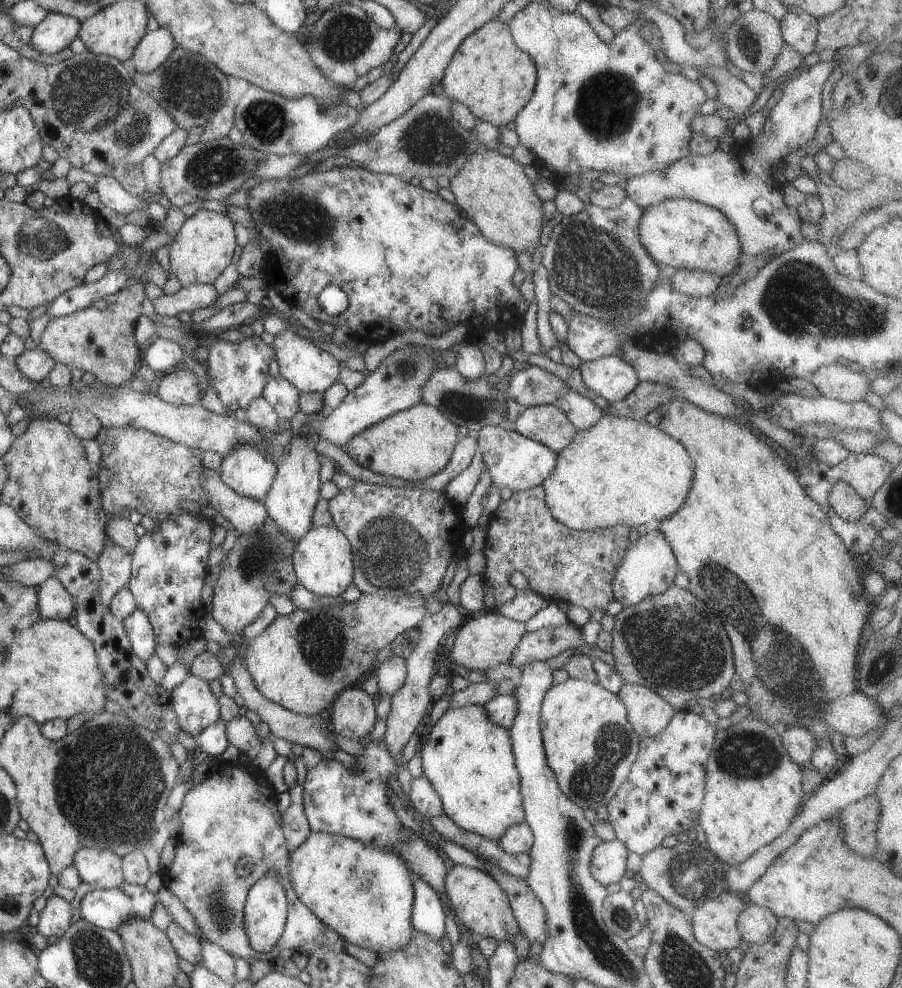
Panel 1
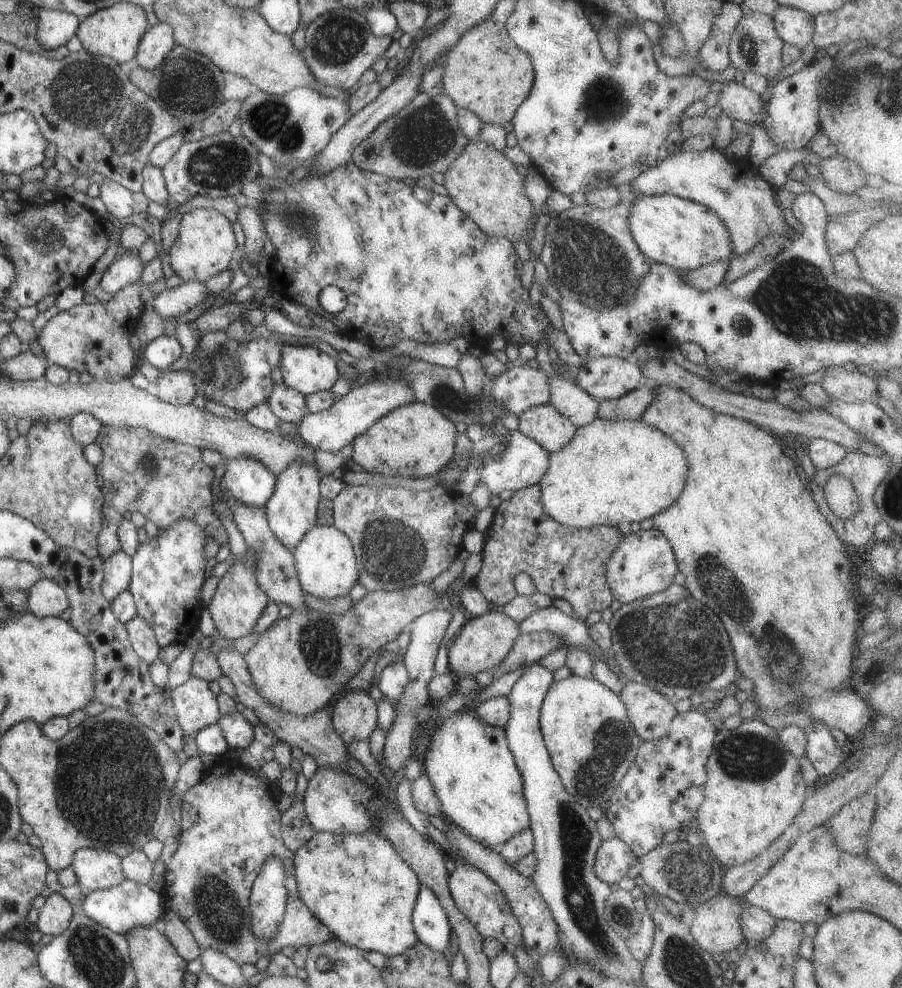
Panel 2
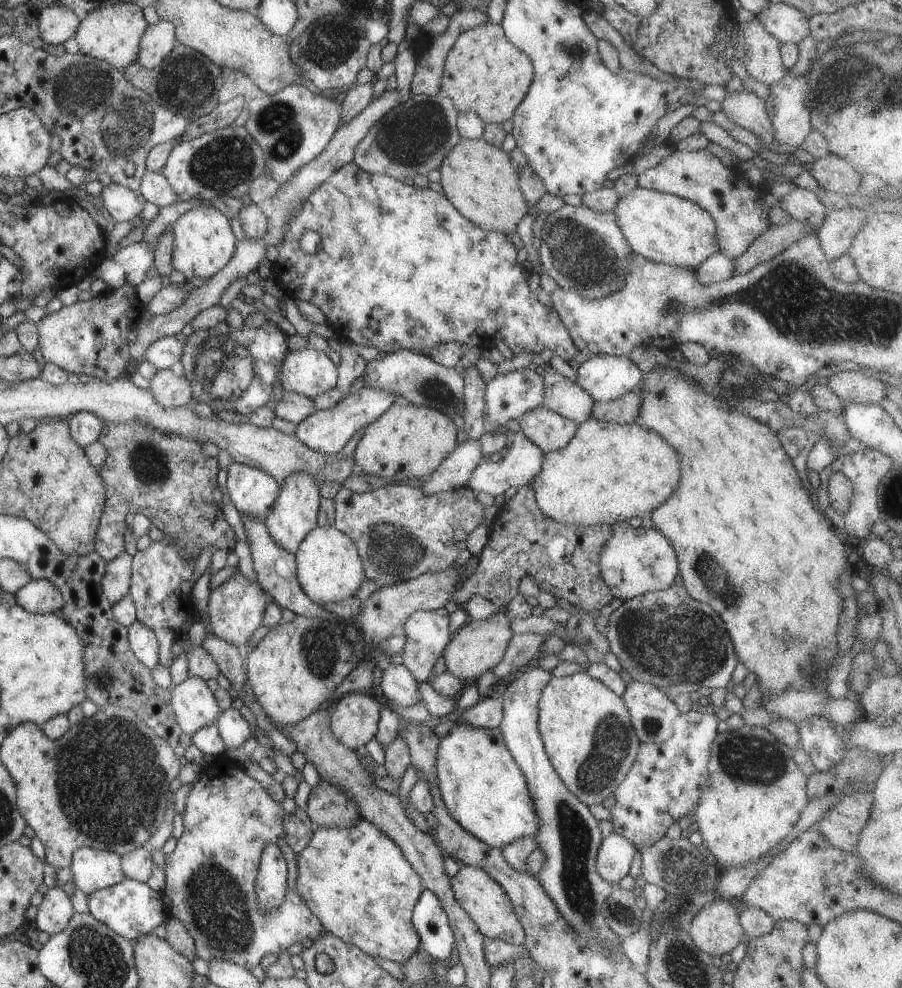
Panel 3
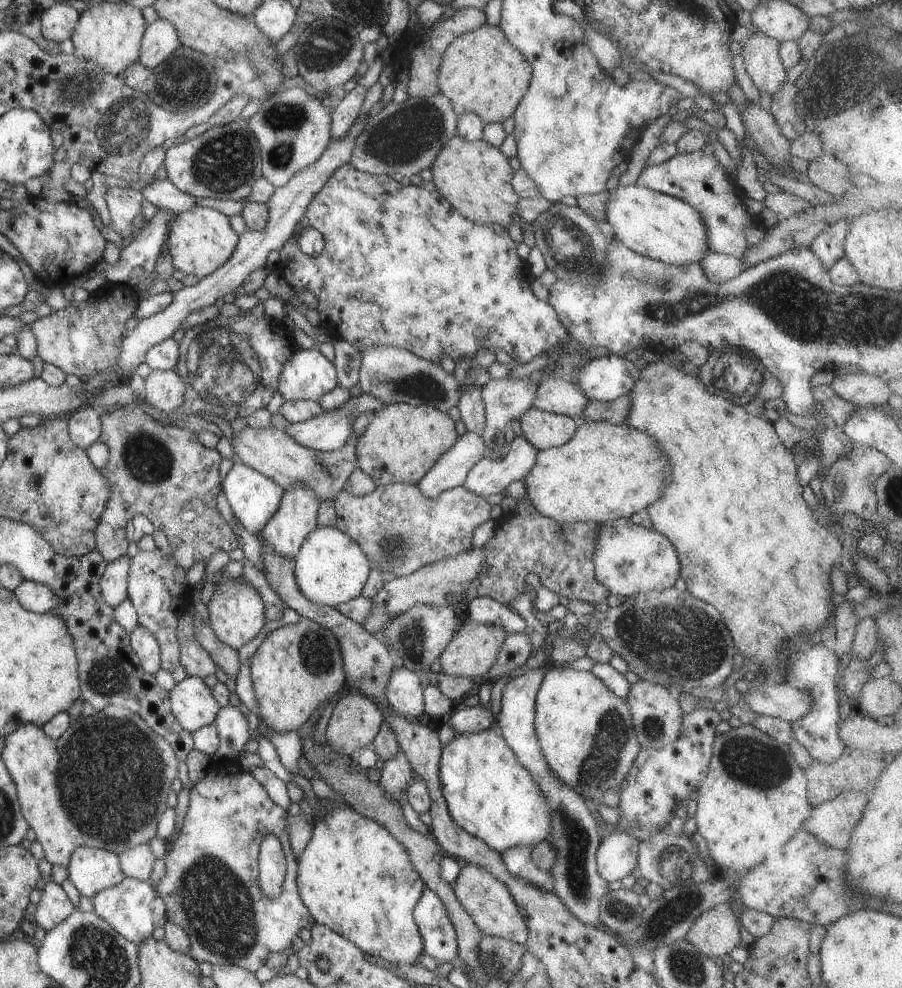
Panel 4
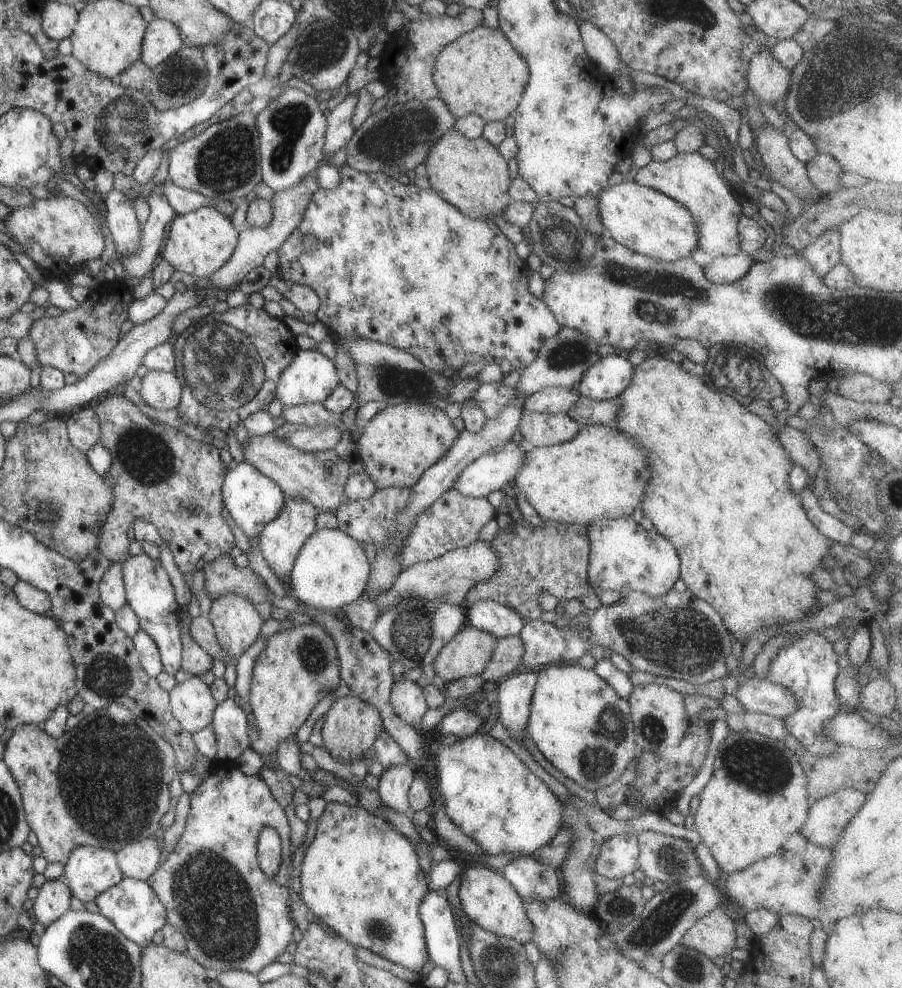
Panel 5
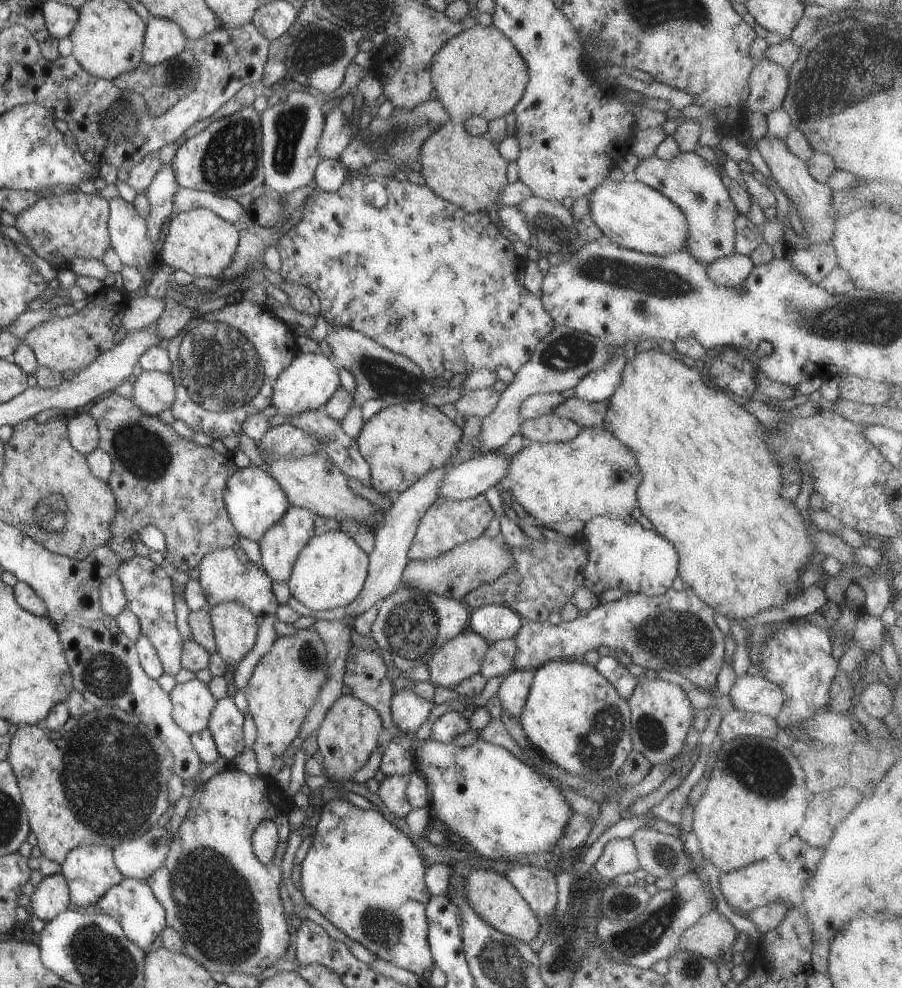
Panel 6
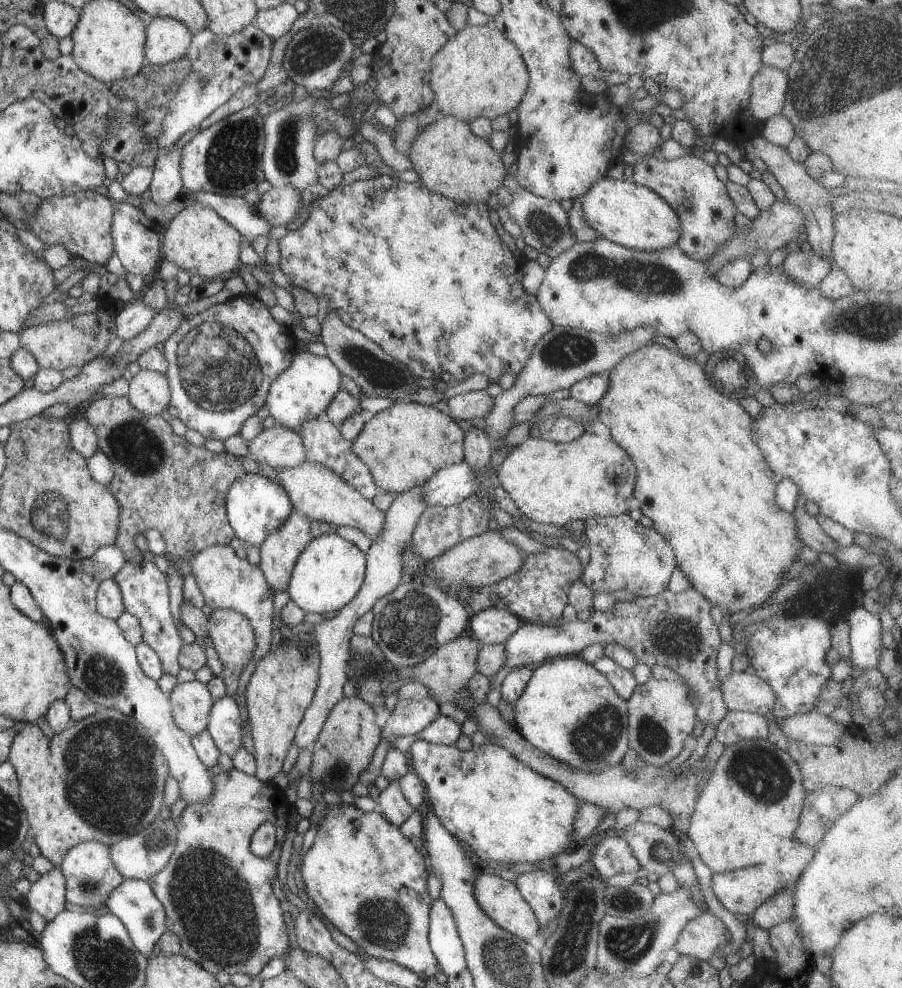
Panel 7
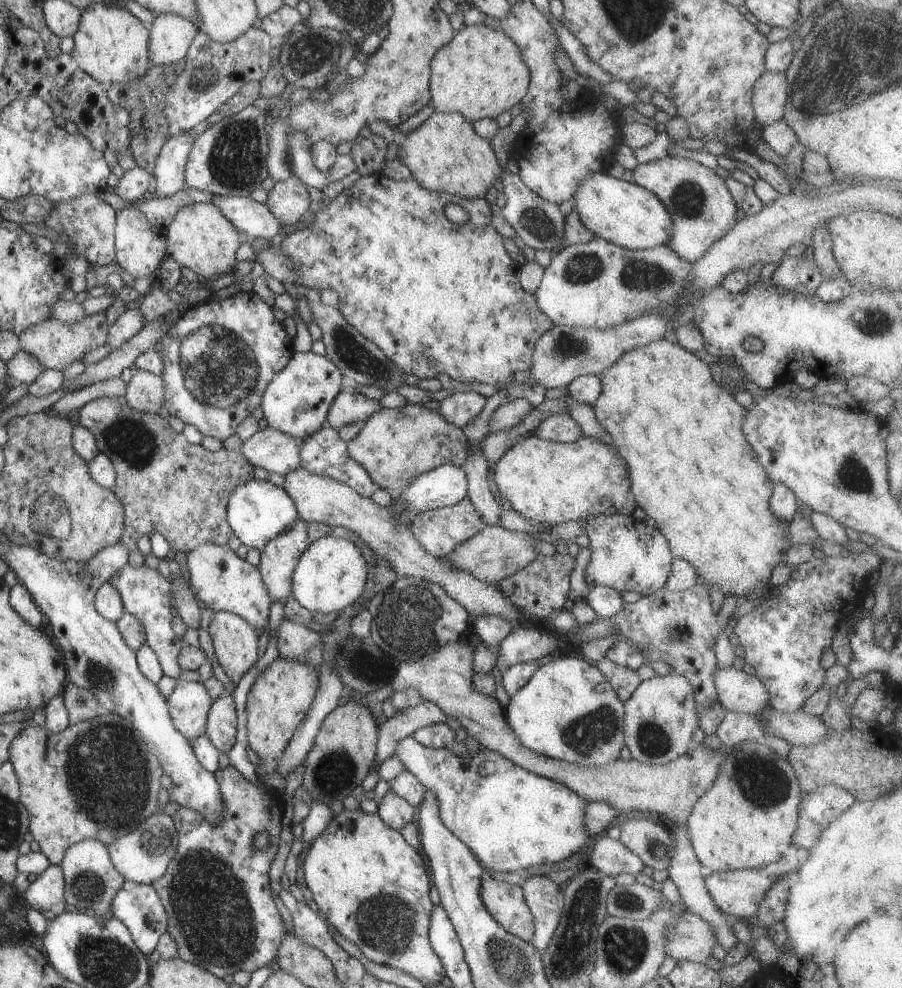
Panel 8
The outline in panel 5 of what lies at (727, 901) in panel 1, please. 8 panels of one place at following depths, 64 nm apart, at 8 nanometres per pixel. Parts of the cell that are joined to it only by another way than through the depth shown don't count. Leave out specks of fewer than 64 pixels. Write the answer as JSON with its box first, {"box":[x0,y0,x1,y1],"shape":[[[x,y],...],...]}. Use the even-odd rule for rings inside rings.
{"box":[678,904,736,960],"shape":[[[723,904],[701,916],[678,944],[699,952],[709,960],[730,954],[736,939],[735,924],[725,910],[726,904]]]}

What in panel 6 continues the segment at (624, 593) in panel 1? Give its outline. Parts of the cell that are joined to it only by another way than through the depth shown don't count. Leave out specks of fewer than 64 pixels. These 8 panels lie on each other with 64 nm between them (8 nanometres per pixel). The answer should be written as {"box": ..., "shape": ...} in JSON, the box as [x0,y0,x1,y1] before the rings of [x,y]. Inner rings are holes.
{"box":[582,515,676,597],"shape":[[[630,515],[623,517],[596,517],[583,524],[582,537],[587,540],[586,566],[583,570],[582,586],[599,596],[610,589],[620,589],[625,594],[636,593],[655,597],[670,589],[676,576],[676,551],[653,529],[643,530]]]}

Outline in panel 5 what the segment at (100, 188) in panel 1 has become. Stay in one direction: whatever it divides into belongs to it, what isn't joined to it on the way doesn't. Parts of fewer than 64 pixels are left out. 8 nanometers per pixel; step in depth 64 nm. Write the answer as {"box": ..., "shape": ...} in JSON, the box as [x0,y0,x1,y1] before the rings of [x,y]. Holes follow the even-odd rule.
{"box":[104,188,141,256],"shape":[[[111,188],[104,198],[105,222],[117,252],[121,256],[131,256],[137,250],[141,228],[132,203],[136,198],[126,197],[123,192]]]}

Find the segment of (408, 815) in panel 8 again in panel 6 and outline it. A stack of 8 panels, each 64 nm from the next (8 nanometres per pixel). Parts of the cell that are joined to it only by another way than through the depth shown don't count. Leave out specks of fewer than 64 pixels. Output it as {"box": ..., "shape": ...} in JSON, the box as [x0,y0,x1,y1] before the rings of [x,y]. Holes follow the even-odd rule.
{"box":[376,775,412,819],"shape":[[[392,775],[384,777],[379,784],[376,794],[385,806],[387,814],[392,814],[395,818],[403,819],[412,811],[405,797],[405,786],[407,775]]]}

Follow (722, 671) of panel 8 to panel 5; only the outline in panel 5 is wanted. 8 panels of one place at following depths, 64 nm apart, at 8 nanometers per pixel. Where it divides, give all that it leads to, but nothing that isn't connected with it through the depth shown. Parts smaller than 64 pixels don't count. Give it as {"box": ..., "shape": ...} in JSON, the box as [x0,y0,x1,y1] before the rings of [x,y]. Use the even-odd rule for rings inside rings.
{"box":[734,677,796,719],"shape":[[[753,677],[739,684],[734,696],[747,713],[768,715],[777,719],[784,719],[792,714],[796,704],[792,695],[779,684]]]}

